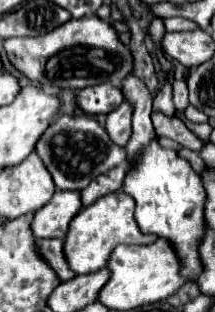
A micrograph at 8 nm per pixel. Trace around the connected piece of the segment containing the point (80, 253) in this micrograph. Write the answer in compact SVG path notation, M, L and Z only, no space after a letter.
M123 190L111 192L109 196L95 200L93 206L81 208L81 212L69 222L69 232L63 240L65 244L63 252L65 252L65 260L69 268L75 274L91 274L101 270L107 264L107 258L117 244L137 244L137 246L153 244L157 236L147 236L139 232L137 222L133 218L133 210L135 210L133 198L125 194Z

